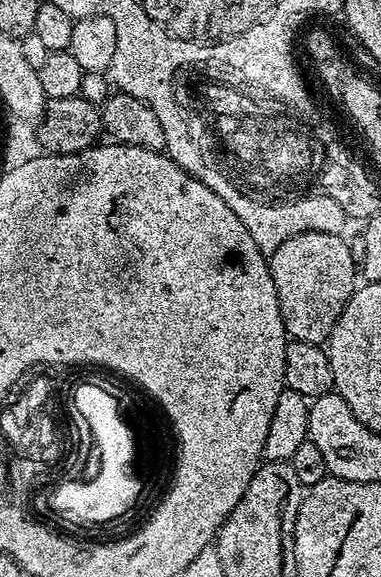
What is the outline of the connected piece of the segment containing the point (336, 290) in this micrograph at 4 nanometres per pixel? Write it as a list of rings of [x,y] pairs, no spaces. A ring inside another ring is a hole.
[[[307,231],[278,245],[268,259],[284,328],[292,339],[327,344],[334,325],[338,325],[338,317],[342,317],[350,297],[355,293],[358,259],[352,256],[352,247],[344,238],[343,234]]]

